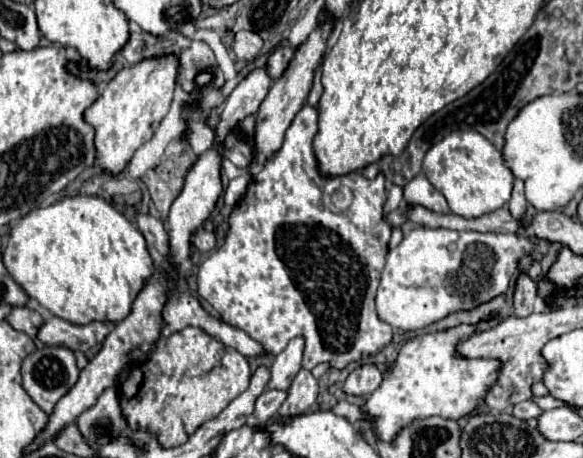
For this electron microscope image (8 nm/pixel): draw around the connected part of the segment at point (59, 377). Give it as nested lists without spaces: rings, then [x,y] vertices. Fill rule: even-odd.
[[[41,347],[25,357],[25,361],[21,365],[21,375],[23,375],[23,389],[27,391],[27,395],[47,415],[51,415],[57,401],[71,391],[73,383],[77,383],[79,369],[77,369],[77,361],[75,361],[73,351],[69,351],[67,347]]]

